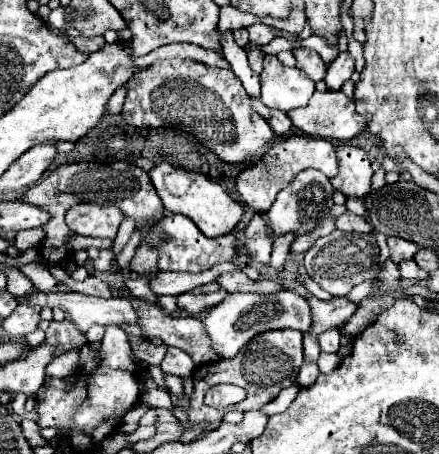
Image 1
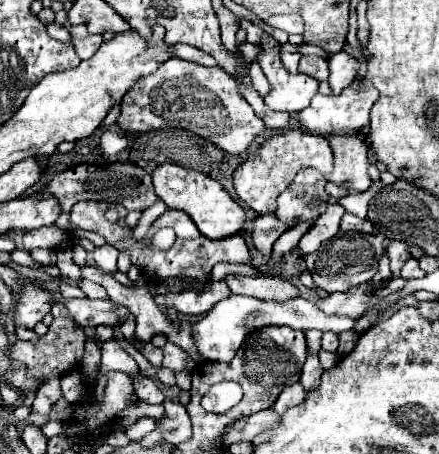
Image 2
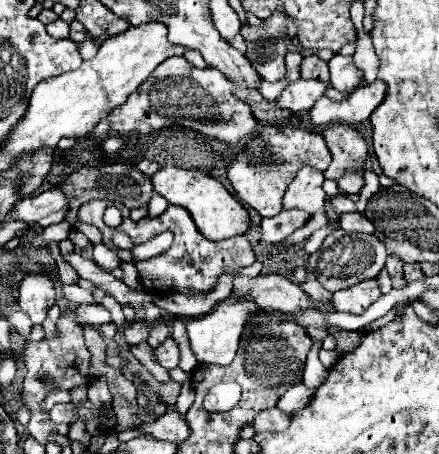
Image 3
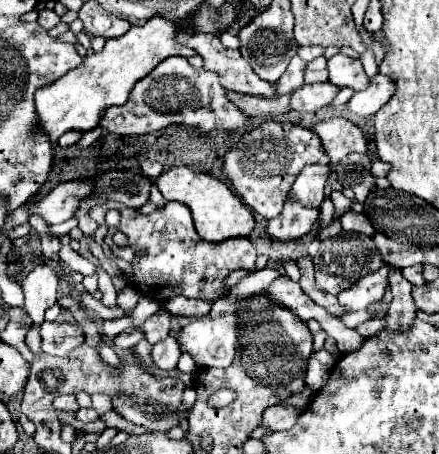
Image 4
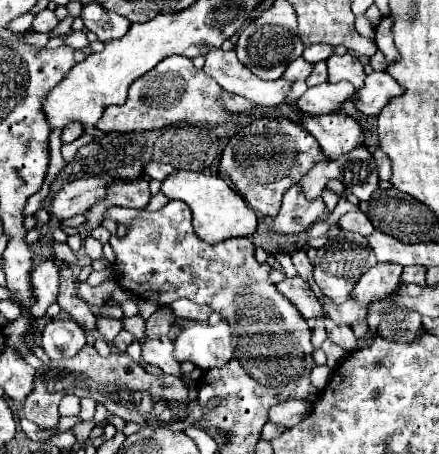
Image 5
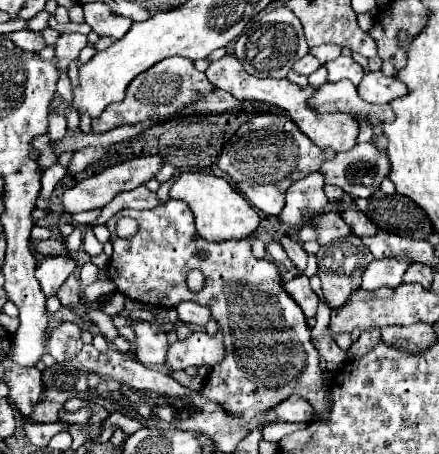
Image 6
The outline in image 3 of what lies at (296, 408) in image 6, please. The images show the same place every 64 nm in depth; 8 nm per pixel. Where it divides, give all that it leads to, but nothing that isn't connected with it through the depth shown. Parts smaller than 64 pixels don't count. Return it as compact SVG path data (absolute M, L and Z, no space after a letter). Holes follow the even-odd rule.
M268 408L256 416L256 422L252 426L256 432L264 432L264 430L282 432L290 426L290 414L278 410L278 408Z

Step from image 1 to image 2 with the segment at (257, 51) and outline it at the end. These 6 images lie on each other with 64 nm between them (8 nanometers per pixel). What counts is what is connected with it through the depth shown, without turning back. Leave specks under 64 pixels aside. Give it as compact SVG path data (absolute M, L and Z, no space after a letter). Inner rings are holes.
M256 60L251 63L249 73L255 90L260 94L261 97L265 97L266 94L269 93L271 86L267 82L265 75L263 75L261 72L261 68Z

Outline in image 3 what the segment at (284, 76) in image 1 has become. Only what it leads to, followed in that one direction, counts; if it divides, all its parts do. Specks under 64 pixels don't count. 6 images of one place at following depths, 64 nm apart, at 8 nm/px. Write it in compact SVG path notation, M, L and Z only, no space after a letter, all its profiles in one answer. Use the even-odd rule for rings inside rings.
M278 8L270 18L262 20L262 26L242 26L240 34L246 40L246 58L254 70L268 82L278 82L286 74L284 58L288 54L288 14ZM300 80L296 84L290 84L276 102L278 106L288 108L290 112L308 112L316 104L316 100L324 96L326 88L328 88L326 82Z

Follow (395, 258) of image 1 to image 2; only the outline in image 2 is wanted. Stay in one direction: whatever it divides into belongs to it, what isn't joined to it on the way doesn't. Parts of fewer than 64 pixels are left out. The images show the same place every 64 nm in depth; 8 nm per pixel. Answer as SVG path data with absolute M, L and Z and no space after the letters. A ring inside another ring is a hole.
M388 240L386 242L386 254L390 258L390 270L394 278L400 278L400 270L404 266L404 262L410 258L408 254L408 246L404 242L398 240Z

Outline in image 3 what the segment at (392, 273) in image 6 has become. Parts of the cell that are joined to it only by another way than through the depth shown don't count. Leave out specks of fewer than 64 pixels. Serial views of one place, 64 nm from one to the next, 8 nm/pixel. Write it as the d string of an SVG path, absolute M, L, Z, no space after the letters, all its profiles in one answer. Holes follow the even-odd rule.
M364 280L352 288L334 292L332 298L332 310L336 312L350 312L350 314L362 314L372 302L376 302L382 296L378 280Z

